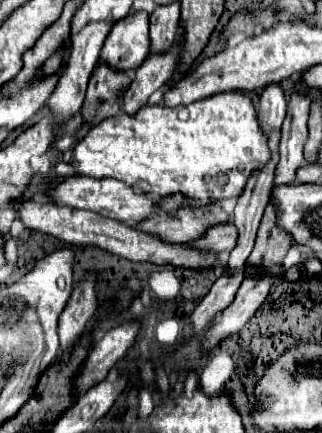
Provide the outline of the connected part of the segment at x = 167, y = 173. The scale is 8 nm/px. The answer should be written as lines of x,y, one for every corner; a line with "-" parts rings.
223,92
209,96
205,100
193,102
187,106
189,118
179,120
177,108
167,106
145,106
135,118
127,114
119,114
115,118
107,118
101,124
93,126
85,140
77,142
75,148
65,152
67,162
81,174
91,178
115,178
125,184
141,188
145,194
153,198
165,198
169,194
183,194
187,198
217,202
225,198
239,196
247,180
253,172
259,172
271,160
271,150
267,146
267,132
261,130
259,112
253,106
251,98
245,92

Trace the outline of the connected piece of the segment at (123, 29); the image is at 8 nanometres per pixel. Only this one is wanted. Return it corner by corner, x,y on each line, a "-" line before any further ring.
131,12
119,20
101,50
99,60
113,64
117,70
135,70
149,54
149,16
147,12

